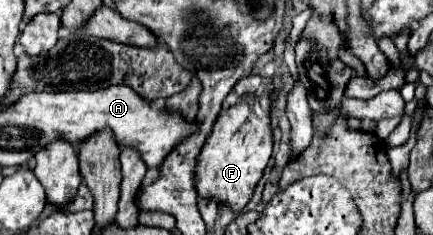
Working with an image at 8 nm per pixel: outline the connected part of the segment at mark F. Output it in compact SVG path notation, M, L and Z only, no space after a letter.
M258 99L240 101L222 113L212 133L208 135L198 161L196 161L196 189L204 201L214 199L218 205L226 205L232 213L242 213L250 203L258 181L272 155L272 131L268 113L260 109Z

